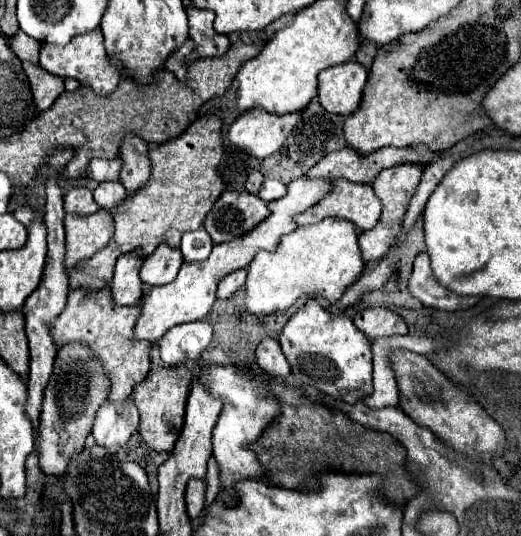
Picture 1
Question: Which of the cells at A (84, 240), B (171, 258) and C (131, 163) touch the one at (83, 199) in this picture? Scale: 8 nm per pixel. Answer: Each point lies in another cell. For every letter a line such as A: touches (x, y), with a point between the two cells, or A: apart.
A: touches (83, 214)
B: apart
C: apart

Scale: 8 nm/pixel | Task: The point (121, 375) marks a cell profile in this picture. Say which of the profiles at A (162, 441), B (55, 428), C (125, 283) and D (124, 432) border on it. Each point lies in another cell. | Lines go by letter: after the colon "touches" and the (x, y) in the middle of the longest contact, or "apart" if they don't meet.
A: touches (141, 381)
B: touches (96, 359)
C: touches (121, 305)
D: touches (118, 401)

